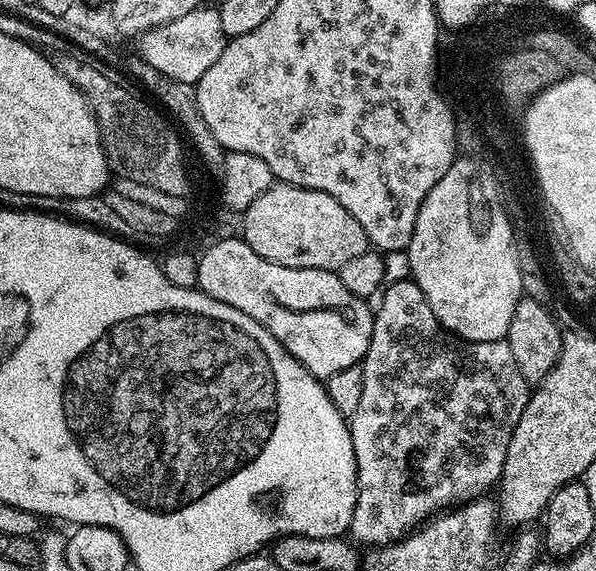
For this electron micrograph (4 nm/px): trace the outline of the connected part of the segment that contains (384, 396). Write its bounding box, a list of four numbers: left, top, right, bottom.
[348,278,531,549]

